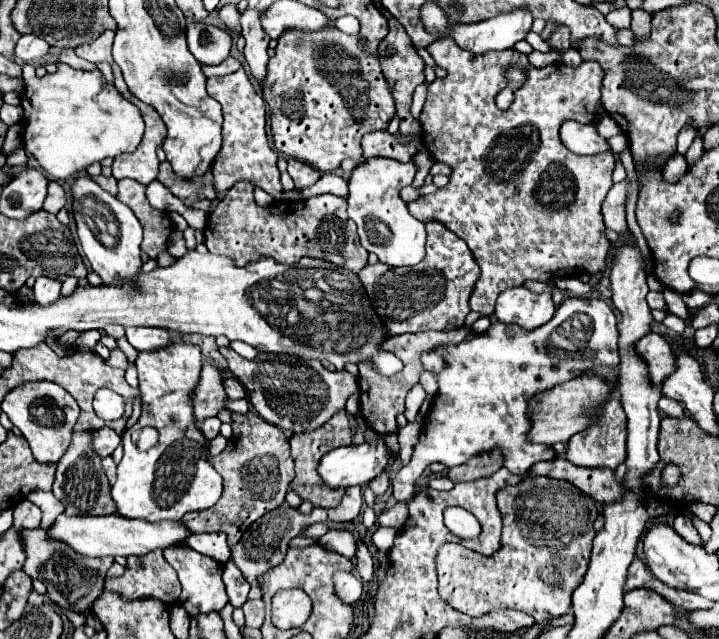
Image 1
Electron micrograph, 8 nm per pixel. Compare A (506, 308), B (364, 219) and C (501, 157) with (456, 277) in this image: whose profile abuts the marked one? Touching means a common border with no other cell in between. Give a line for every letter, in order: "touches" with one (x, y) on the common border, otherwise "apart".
A: apart
B: touches (409, 265)
C: touches (467, 248)

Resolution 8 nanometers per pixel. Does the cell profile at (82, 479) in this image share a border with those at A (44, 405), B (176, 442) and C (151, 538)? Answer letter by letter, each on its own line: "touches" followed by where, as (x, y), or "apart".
A: touches (67, 448)
B: touches (113, 499)
C: touches (89, 515)

